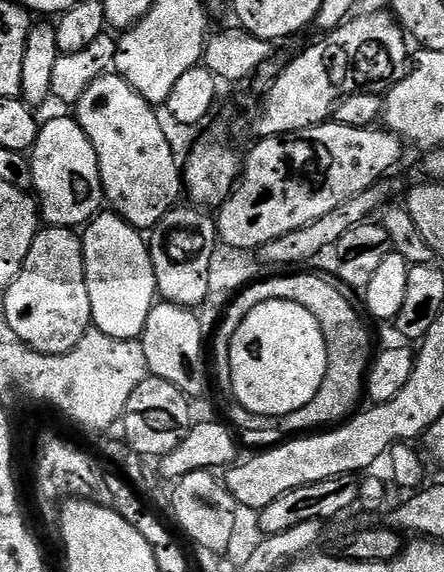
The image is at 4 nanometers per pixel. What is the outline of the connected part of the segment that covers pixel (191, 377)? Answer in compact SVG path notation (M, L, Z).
M154 304L147 315L145 330L140 335L146 367L152 376L171 383L190 399L202 396L205 389L205 367L207 371L207 349L201 346L201 321L198 314L181 305Z

